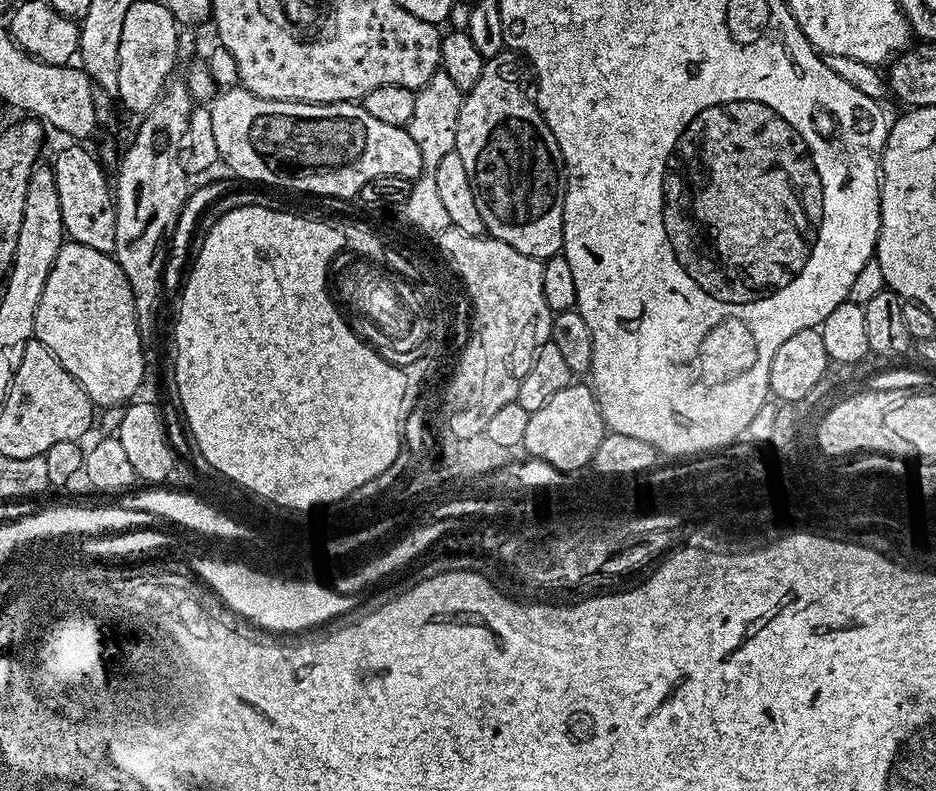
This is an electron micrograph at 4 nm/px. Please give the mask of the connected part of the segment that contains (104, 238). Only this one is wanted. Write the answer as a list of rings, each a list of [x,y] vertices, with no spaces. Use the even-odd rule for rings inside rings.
[[[79,143],[69,145],[50,164],[58,186],[58,206],[67,239],[73,244],[90,246],[90,250],[112,254],[115,250],[116,201],[110,180],[104,177],[105,165],[99,159],[96,161]]]

